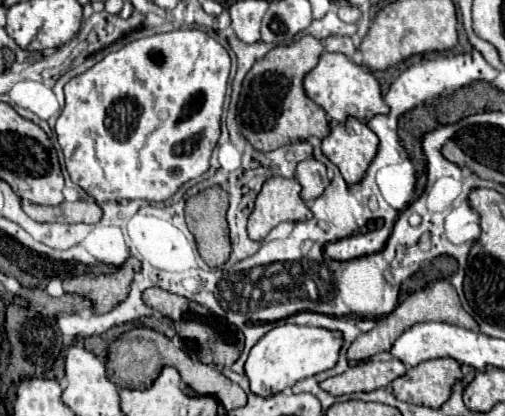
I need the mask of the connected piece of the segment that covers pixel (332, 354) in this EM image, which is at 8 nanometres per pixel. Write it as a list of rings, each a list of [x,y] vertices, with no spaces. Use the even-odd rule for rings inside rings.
[[[278,324],[254,344],[244,364],[244,374],[248,376],[250,390],[254,394],[272,396],[282,392],[286,386],[294,386],[302,378],[330,370],[338,362],[340,348],[342,348],[340,332],[296,324]]]

